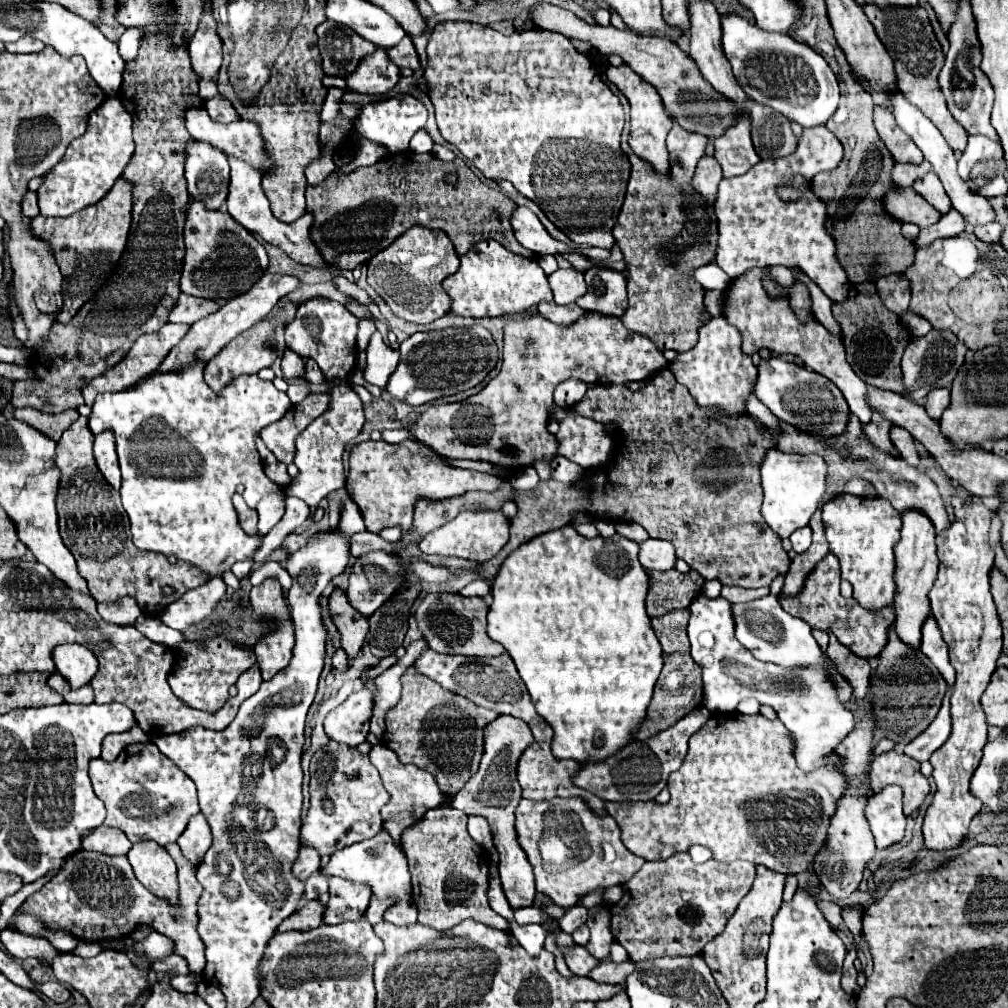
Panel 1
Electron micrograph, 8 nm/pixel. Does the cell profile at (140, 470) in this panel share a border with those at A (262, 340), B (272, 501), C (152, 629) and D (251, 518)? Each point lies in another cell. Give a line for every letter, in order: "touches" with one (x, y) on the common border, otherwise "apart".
A: touches (226, 385)
B: touches (270, 494)
C: touches (168, 625)
D: touches (239, 518)

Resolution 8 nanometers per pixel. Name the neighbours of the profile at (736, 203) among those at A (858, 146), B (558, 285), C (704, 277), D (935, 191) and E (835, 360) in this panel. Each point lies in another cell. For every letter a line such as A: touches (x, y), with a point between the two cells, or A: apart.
A: touches (830, 233)
B: apart
C: touches (722, 269)
D: apart
E: touches (763, 267)

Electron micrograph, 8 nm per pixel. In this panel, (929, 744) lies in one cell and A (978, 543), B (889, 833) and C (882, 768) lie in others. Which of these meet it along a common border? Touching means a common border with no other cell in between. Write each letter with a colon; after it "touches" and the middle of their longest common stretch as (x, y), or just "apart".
A: touches (937, 748)
B: apart
C: touches (909, 756)

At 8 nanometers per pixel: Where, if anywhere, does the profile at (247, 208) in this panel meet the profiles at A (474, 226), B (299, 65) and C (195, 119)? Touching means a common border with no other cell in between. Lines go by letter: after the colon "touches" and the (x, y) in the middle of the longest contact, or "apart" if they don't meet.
A: touches (314, 241)
B: touches (270, 207)
C: touches (247, 163)

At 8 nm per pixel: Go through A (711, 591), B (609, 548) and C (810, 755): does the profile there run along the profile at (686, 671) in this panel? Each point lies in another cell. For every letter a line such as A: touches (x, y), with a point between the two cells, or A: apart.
A: apart
B: touches (657, 678)
C: touches (693, 658)

